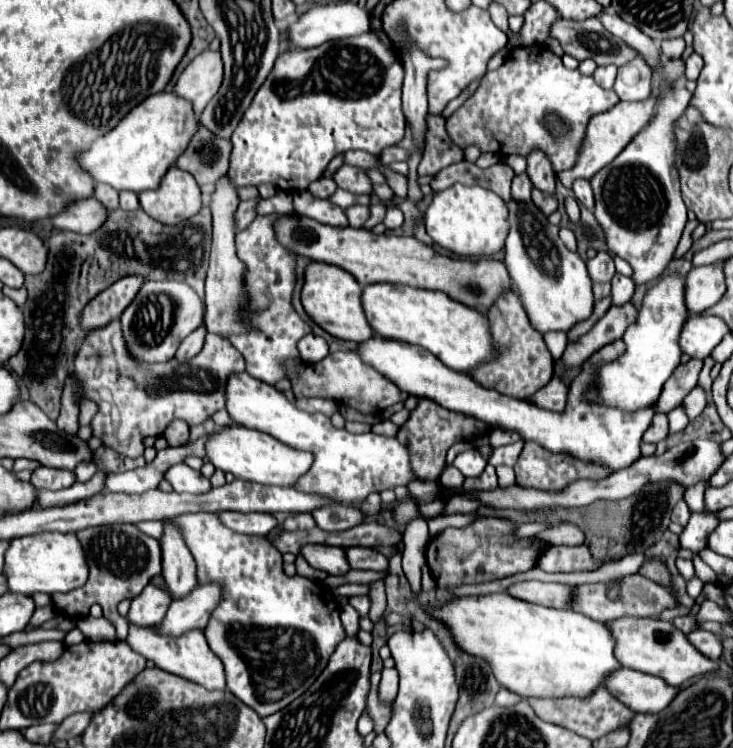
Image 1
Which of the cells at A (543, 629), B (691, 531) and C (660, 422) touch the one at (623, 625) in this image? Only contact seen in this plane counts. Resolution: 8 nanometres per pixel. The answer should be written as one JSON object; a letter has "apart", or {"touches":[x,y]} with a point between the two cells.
{"A":{"touches":[615,646]},"B":"apart","C":"apart"}

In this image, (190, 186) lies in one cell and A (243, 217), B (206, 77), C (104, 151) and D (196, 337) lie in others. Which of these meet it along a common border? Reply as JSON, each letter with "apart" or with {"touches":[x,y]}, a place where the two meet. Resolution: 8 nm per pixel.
{"A":"apart","B":"apart","C":{"touches":[160,181]},"D":"apart"}

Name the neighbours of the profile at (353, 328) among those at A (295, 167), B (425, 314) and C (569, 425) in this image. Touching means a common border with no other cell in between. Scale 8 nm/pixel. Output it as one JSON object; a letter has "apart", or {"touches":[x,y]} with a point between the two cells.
{"A":"apart","B":{"touches":[365,311]},"C":{"touches":[366,340]}}

